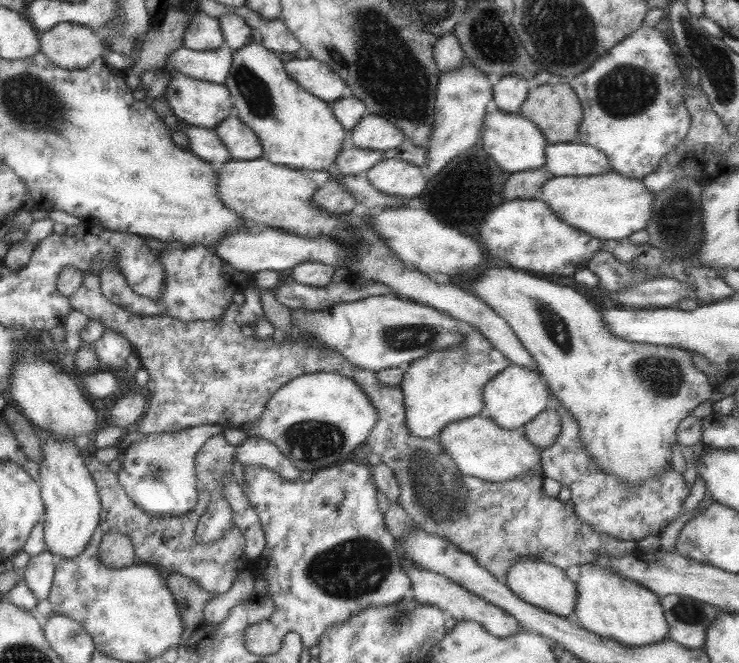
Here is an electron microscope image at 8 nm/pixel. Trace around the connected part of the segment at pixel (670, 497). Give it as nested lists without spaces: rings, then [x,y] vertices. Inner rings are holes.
[[[556,401],[555,411],[561,418],[561,431],[552,446],[540,451],[543,477],[568,487],[576,516],[598,532],[621,541],[638,542],[650,534],[660,537],[666,526],[682,514],[682,507],[690,494],[690,487],[684,484],[681,474],[670,467],[640,484],[624,484],[616,476],[598,468],[586,454],[580,440],[580,425],[560,401]]]

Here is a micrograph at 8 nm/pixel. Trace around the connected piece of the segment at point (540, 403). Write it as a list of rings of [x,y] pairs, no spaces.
[[[510,364],[484,385],[483,407],[479,414],[491,418],[504,430],[516,430],[545,410],[549,394],[547,384],[538,371]]]

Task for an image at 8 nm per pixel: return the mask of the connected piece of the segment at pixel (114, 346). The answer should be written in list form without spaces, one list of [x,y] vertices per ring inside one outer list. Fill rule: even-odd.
[[[105,329],[102,338],[94,343],[94,347],[99,363],[117,372],[125,370],[126,359],[134,350],[127,338],[110,329]]]

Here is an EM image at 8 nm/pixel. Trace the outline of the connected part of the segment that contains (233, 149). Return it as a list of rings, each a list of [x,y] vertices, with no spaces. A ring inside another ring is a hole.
[[[235,113],[228,115],[215,128],[215,131],[228,149],[232,161],[249,161],[261,158],[263,146],[258,137]]]

